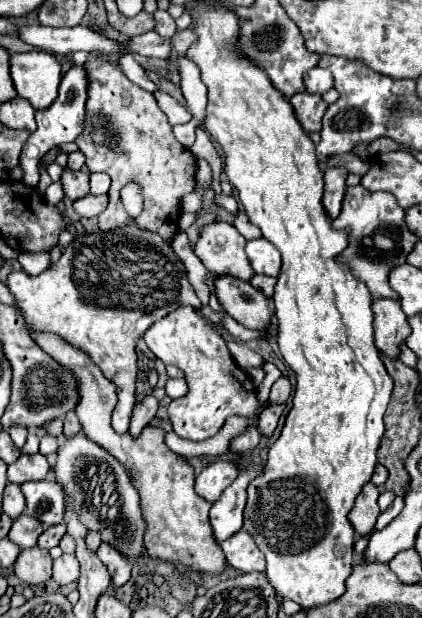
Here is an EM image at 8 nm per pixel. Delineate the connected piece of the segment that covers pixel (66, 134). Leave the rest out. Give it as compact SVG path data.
M72 65L64 77L62 77L62 83L60 83L60 93L56 97L56 101L52 103L52 109L46 109L44 113L40 113L40 117L36 117L36 123L38 123L38 129L30 135L30 139L26 141L24 149L22 149L22 155L20 155L20 165L24 167L24 181L26 185L32 185L36 187L38 181L40 181L40 175L36 173L36 167L38 167L38 161L40 157L50 151L52 147L58 147L62 143L68 143L68 141L76 141L76 137L84 131L84 117L86 117L86 101L88 101L88 71L84 67L78 67L78 65Z

